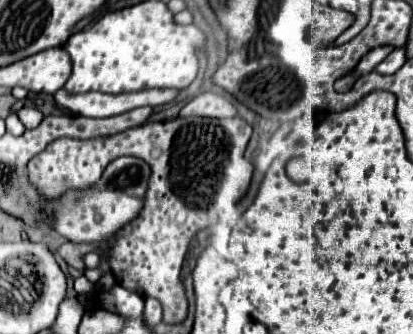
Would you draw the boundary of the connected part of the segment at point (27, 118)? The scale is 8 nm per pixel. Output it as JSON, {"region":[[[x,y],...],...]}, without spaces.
{"region":[[[23,106],[17,112],[17,116],[19,116],[19,120],[23,122],[25,128],[37,128],[41,124],[41,120],[43,120],[43,114],[37,108],[27,108],[27,106]]]}

